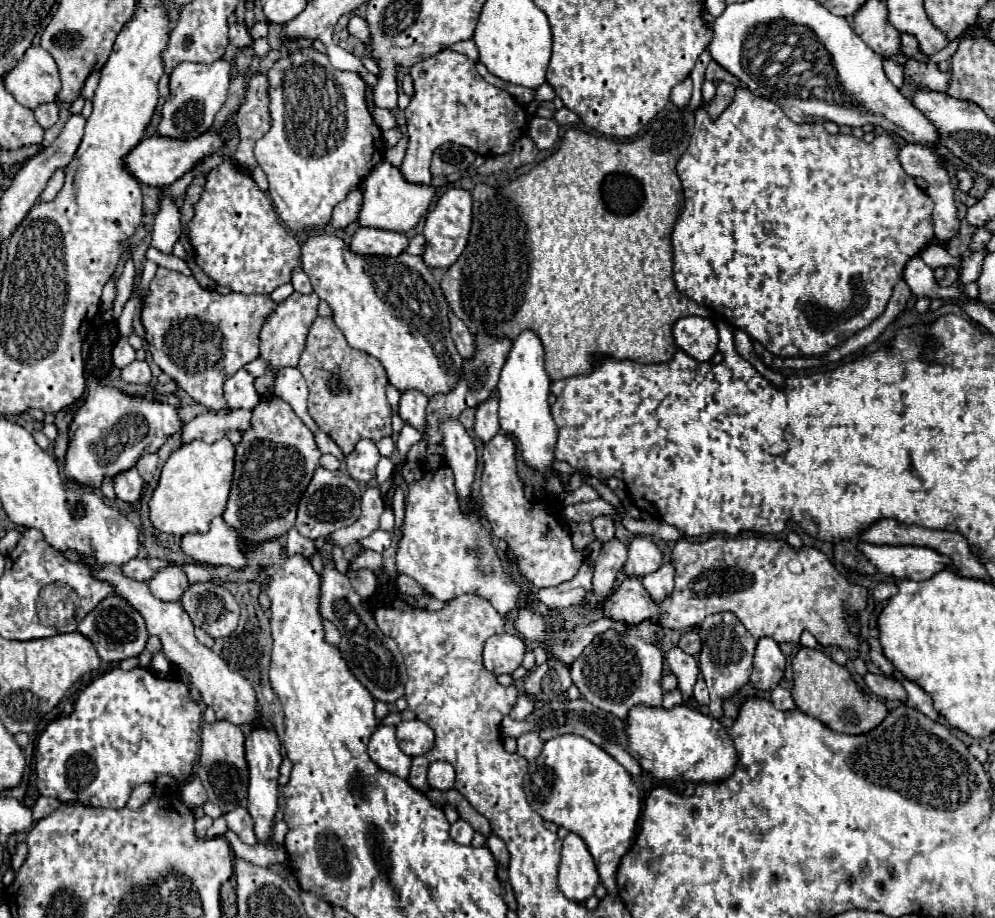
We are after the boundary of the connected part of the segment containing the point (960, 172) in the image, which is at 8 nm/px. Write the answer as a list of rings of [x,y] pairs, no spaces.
[[[958,168],[958,170],[956,170],[956,178],[958,178],[958,182],[960,182],[958,188],[960,188],[962,192],[968,192],[968,190],[972,188],[972,176],[974,176],[974,174],[972,174],[968,168]]]

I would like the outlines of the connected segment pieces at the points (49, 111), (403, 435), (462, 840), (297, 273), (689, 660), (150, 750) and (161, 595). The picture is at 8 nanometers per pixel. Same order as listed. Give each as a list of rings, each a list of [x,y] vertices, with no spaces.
[[[52,102],[52,104],[40,104],[40,108],[34,110],[38,124],[40,124],[44,130],[50,128],[52,124],[56,124],[56,122],[58,122],[58,110],[60,110],[60,108],[58,108],[56,102]]]
[[[404,424],[402,432],[400,432],[400,438],[398,438],[398,452],[400,452],[400,458],[406,460],[406,454],[408,454],[408,450],[410,450],[410,446],[416,444],[416,442],[420,442],[420,440],[422,440],[420,432],[416,432],[416,428],[412,428],[410,424]]]
[[[458,820],[458,822],[452,824],[452,828],[450,828],[450,836],[452,836],[452,840],[458,842],[458,844],[470,844],[470,842],[472,842],[472,836],[474,836],[474,828],[472,828],[468,822]]]
[[[294,268],[292,270],[292,286],[296,292],[300,294],[310,294],[312,292],[312,284],[310,284],[310,278],[306,276],[306,272],[302,268]]]
[[[672,648],[666,654],[666,662],[668,662],[670,670],[674,672],[674,676],[678,678],[678,690],[682,692],[684,702],[688,702],[692,698],[692,688],[698,680],[698,672],[700,672],[694,656],[682,652],[680,648]]]
[[[112,668],[108,670],[106,674],[98,676],[96,680],[92,680],[76,698],[74,702],[74,712],[66,718],[58,718],[54,720],[44,732],[42,736],[38,738],[38,744],[36,744],[36,788],[42,796],[50,796],[50,798],[56,798],[56,800],[76,800],[80,804],[88,804],[88,806],[102,806],[102,808],[124,808],[132,790],[140,784],[146,784],[146,782],[154,782],[158,776],[162,774],[168,774],[176,780],[180,778],[186,778],[192,774],[192,766],[196,762],[196,756],[198,756],[198,746],[200,746],[200,716],[202,716],[202,706],[198,700],[194,700],[194,696],[190,694],[190,688],[188,684],[178,678],[178,680],[170,680],[170,678],[158,678],[154,676],[152,672],[148,672],[148,668],[134,668],[134,670],[122,670],[122,668]]]
[[[168,566],[168,568],[160,570],[148,582],[148,586],[150,586],[150,592],[162,602],[180,602],[180,596],[188,588],[188,578],[180,568]]]

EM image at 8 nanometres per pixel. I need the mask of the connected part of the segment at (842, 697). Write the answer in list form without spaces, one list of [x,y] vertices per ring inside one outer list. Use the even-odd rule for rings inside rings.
[[[800,648],[792,660],[792,670],[794,670],[792,698],[796,706],[804,714],[818,718],[820,722],[824,722],[828,728],[836,732],[866,734],[888,716],[888,708],[882,700],[870,698],[864,692],[860,692],[846,666],[836,664],[830,656],[826,656],[820,650]]]

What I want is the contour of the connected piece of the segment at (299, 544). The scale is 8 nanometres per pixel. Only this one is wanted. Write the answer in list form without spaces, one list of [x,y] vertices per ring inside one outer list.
[[[292,528],[292,530],[286,534],[286,544],[284,544],[284,546],[286,546],[286,548],[284,548],[284,552],[286,552],[288,556],[292,556],[292,554],[312,556],[312,554],[316,552],[316,548],[314,548],[314,542],[312,542],[310,538],[304,538],[304,536],[300,536],[296,528]]]

